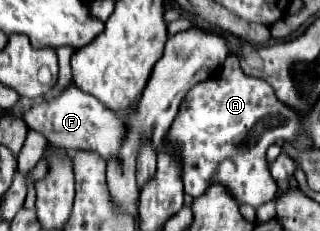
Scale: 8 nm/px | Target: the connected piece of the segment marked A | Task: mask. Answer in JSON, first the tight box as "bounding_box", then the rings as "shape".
{"bounding_box":[167,54,301,208],"shape":[[[229,54],[217,76],[187,92],[167,134],[167,142],[181,144],[183,148],[183,184],[187,194],[197,198],[213,182],[221,182],[241,204],[259,208],[277,192],[265,164],[265,150],[279,140],[293,141],[301,126],[299,114],[291,112],[265,80],[245,74],[239,56]]]}

